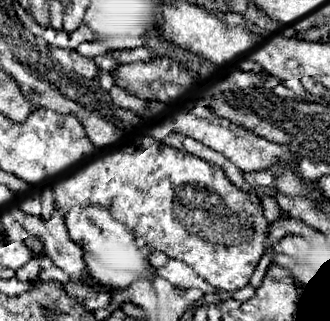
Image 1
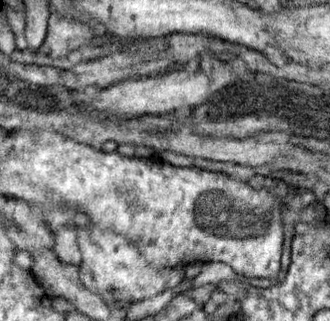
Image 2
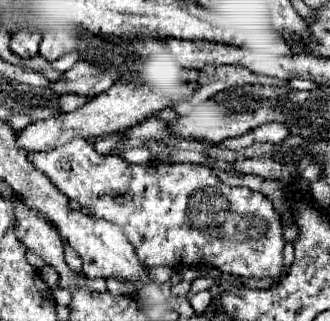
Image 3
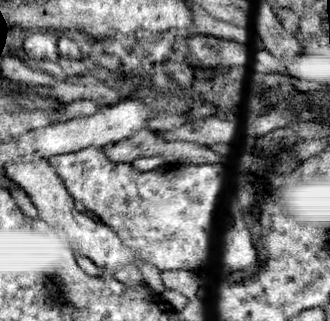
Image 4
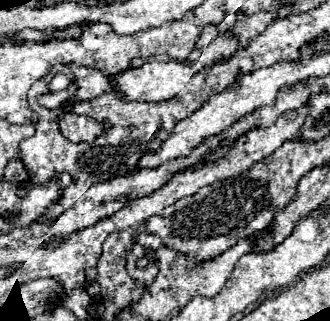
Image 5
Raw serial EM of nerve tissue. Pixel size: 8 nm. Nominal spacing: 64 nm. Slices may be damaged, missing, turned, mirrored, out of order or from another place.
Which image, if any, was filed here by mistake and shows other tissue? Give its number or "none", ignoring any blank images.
5

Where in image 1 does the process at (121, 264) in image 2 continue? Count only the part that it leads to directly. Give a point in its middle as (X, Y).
(93, 230)

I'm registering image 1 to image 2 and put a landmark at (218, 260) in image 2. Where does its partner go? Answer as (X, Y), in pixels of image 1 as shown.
(182, 259)

